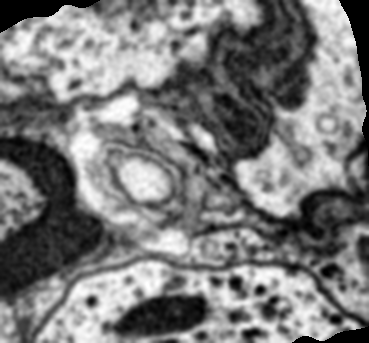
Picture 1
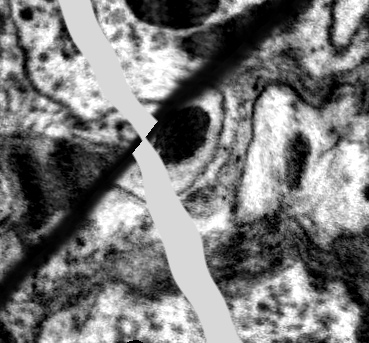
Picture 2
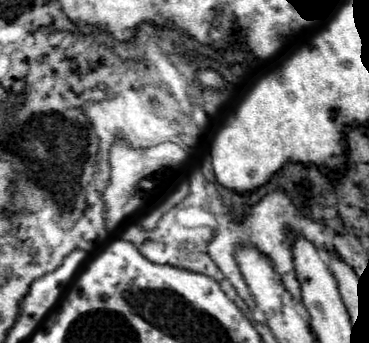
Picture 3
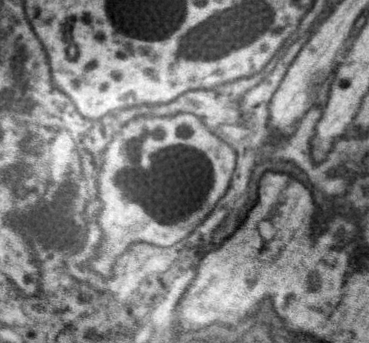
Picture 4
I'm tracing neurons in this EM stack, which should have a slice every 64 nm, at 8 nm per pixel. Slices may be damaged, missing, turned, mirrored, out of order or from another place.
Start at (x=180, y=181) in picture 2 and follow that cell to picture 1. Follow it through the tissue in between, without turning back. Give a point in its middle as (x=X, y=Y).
(x=146, y=181)

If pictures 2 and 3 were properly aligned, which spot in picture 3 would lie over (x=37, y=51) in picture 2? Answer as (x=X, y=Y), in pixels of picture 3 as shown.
(x=21, y=322)

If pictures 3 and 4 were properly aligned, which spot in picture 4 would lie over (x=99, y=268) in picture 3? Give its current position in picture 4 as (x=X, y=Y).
(x=140, y=77)

